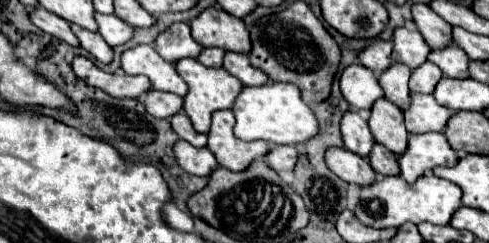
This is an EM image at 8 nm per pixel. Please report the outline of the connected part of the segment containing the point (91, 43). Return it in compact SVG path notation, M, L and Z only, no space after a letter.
M71 24L71 30L73 30L75 36L79 38L81 48L85 48L85 50L87 50L91 56L95 56L99 62L111 64L111 60L113 60L113 48L103 40L101 34L89 32L89 30L85 30L85 28L77 28L75 24Z

